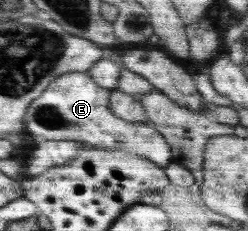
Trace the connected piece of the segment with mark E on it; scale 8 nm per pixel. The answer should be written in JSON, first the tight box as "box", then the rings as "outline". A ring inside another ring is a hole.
{"box":[18,72,172,169],"outline":[[[88,72],[61,74],[29,104],[23,117],[24,132],[19,133],[18,137],[23,140],[28,134],[36,144],[47,140],[75,139],[109,150],[137,153],[149,157],[163,169],[166,168],[172,163],[172,153],[163,134],[156,130],[153,123],[131,122],[119,118],[117,114],[111,114],[109,95],[112,90],[99,87]]]}

